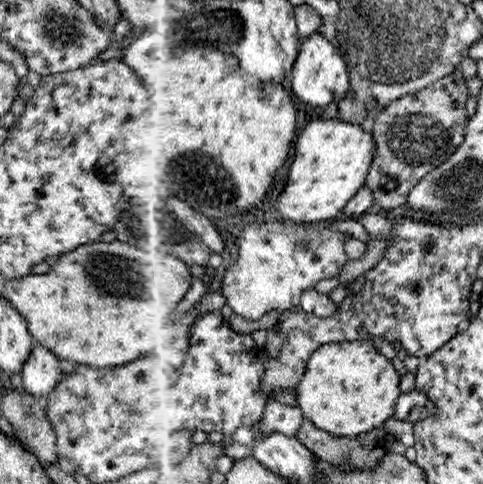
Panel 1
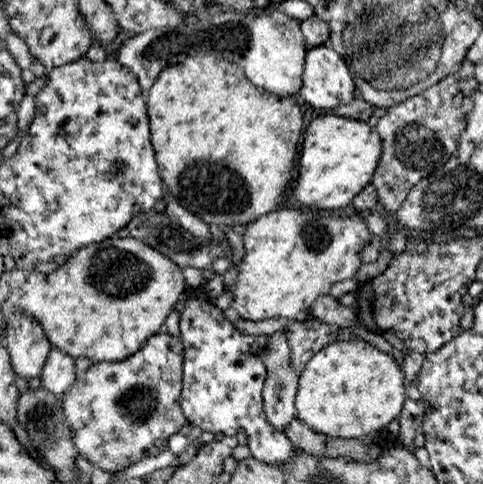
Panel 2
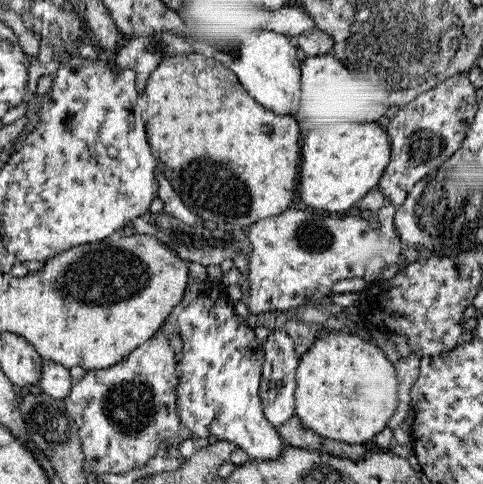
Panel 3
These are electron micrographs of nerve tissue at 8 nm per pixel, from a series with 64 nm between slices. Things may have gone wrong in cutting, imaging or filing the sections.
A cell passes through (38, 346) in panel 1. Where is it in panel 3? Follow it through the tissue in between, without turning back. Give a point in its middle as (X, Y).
(57, 383)

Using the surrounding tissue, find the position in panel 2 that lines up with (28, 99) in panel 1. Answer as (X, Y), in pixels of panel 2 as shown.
(31, 93)

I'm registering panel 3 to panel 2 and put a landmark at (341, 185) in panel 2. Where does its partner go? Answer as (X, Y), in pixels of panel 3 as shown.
(340, 191)

